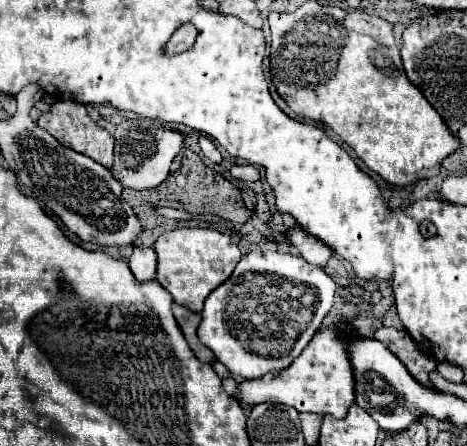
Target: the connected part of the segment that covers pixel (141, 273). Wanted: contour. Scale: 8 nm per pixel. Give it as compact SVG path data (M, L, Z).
M134 247L130 255L130 269L138 281L156 279L156 253L150 247Z

